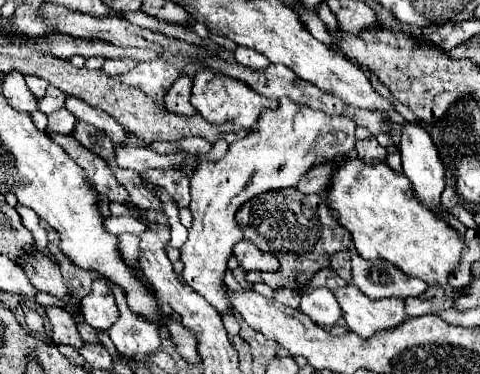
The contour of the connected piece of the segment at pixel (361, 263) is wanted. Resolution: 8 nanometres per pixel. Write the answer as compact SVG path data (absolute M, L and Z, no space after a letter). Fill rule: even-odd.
M359 255L353 257L353 283L371 299L419 297L429 287L425 281L397 271L393 263L389 265L381 259L365 261Z

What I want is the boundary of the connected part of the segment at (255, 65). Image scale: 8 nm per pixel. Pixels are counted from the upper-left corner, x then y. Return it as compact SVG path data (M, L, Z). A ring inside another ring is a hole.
M237 47L235 59L237 59L237 63L251 67L251 69L265 69L269 65L269 59L265 59L265 55L261 55L249 47Z

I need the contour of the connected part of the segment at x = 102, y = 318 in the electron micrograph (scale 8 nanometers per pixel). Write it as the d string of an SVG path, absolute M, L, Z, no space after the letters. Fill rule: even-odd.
M95 279L91 293L81 299L81 315L87 325L91 325L99 331L109 329L117 321L117 315L119 315L111 287L107 287L103 281Z

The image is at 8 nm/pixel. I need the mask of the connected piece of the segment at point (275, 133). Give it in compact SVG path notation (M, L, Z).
M279 99L277 109L261 113L257 127L249 129L245 137L229 143L223 159L201 161L189 177L189 209L193 215L193 227L181 247L181 261L185 265L183 277L187 285L205 297L219 313L231 309L225 297L223 273L227 269L229 255L233 253L233 245L243 239L241 227L237 227L235 221L239 207L259 193L295 187L309 167L353 151L353 133L355 123L349 117L327 115L301 103L293 103L291 99Z

